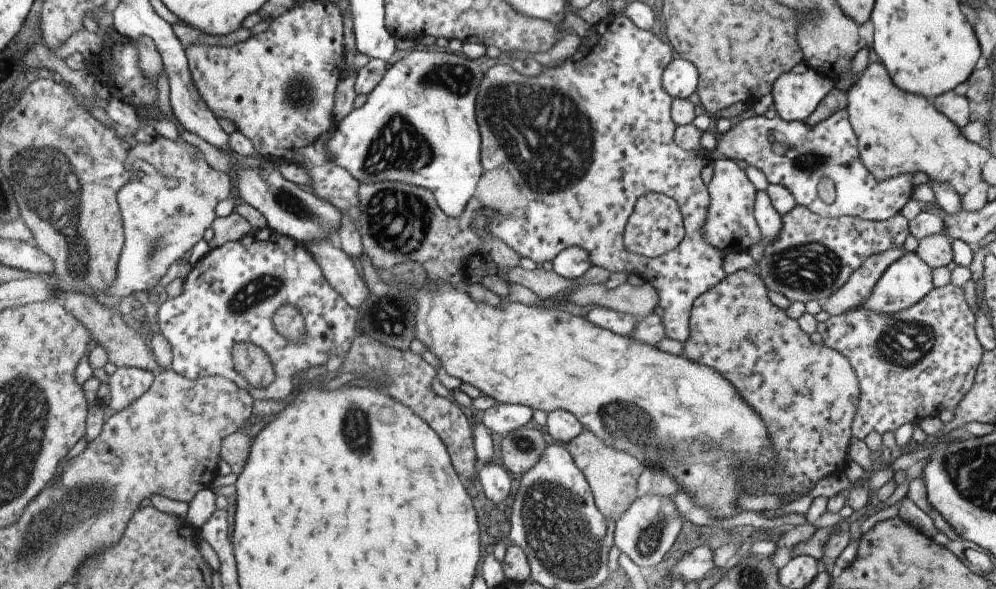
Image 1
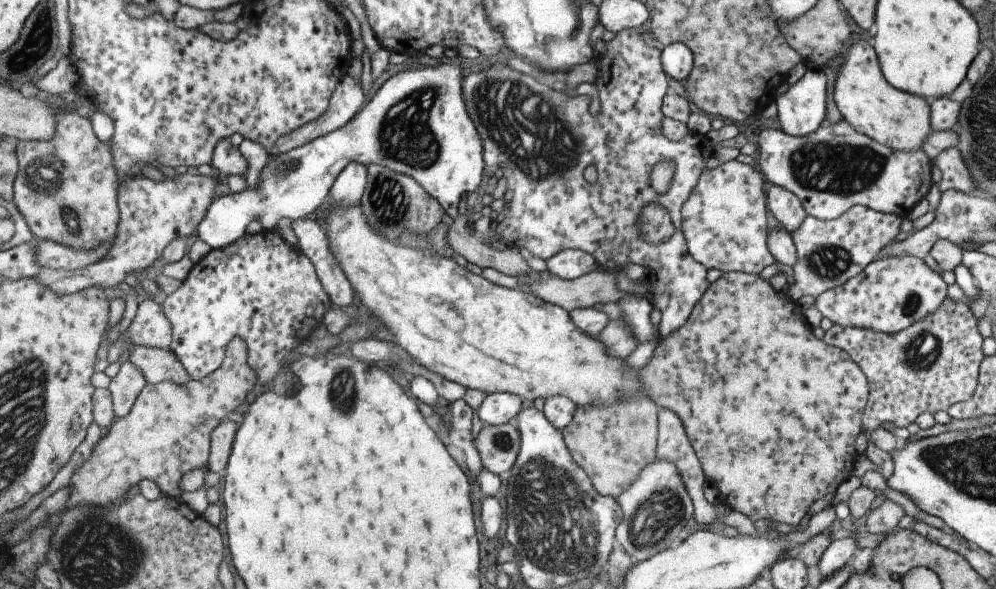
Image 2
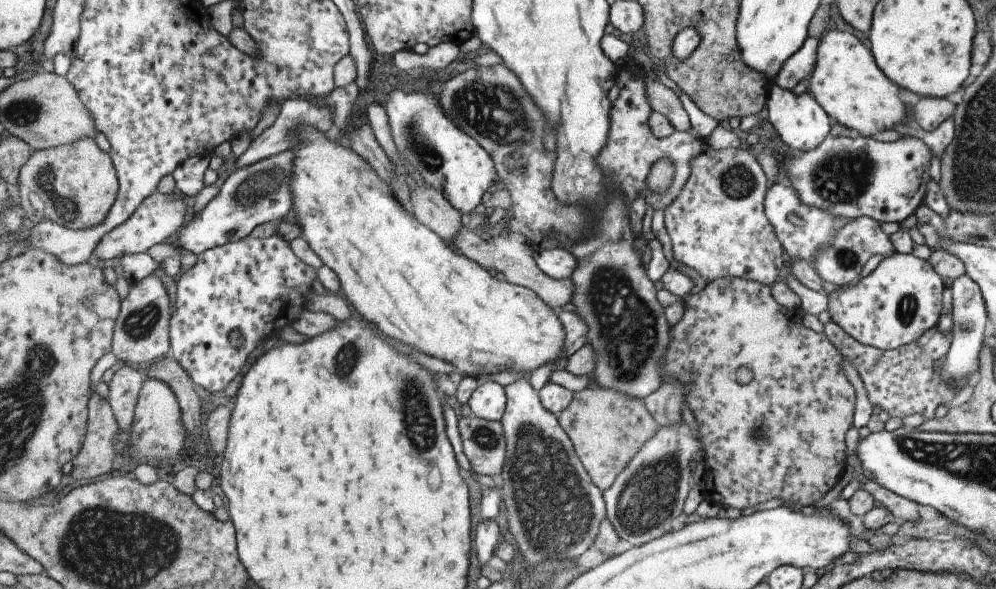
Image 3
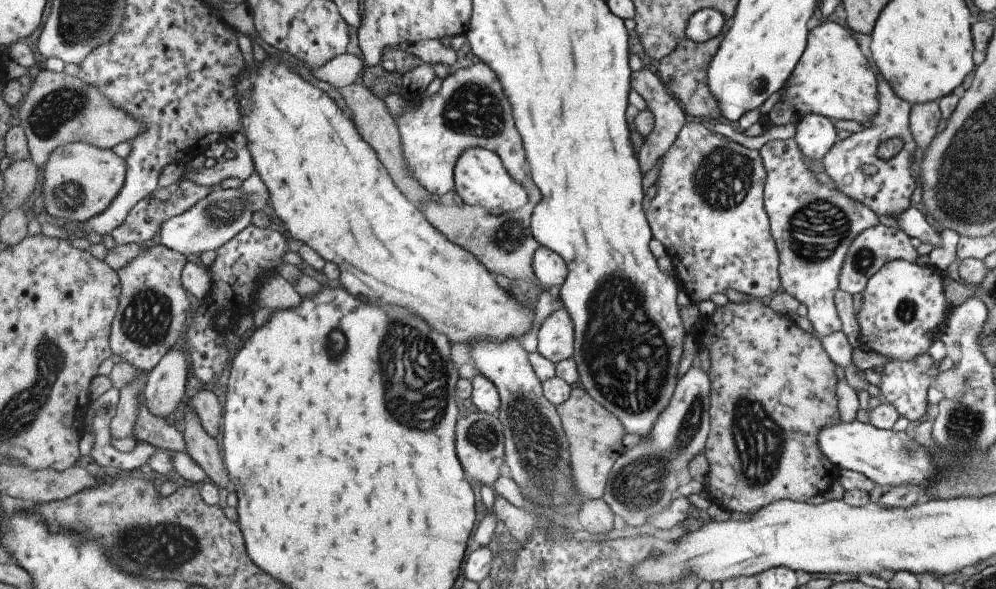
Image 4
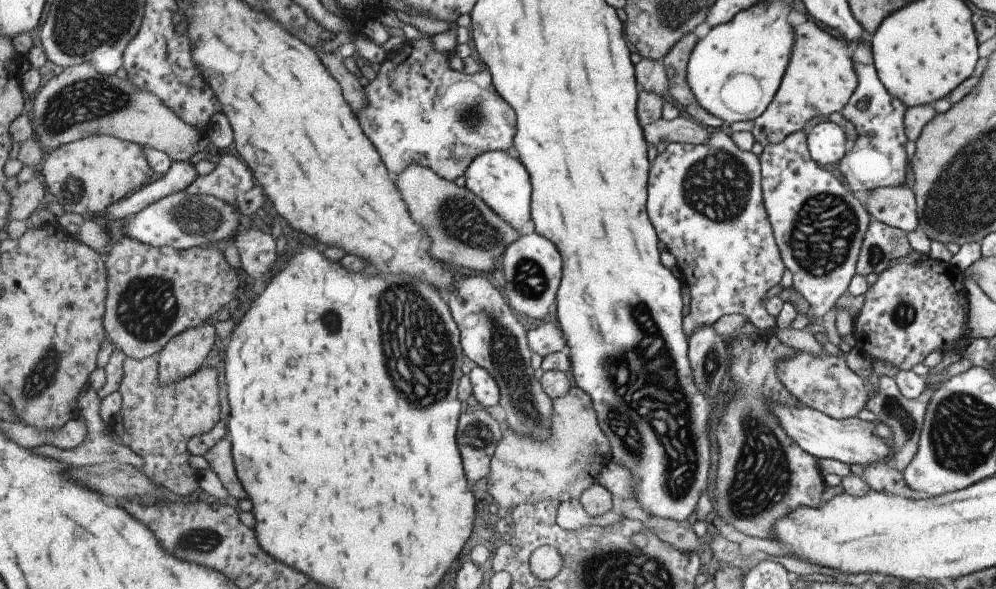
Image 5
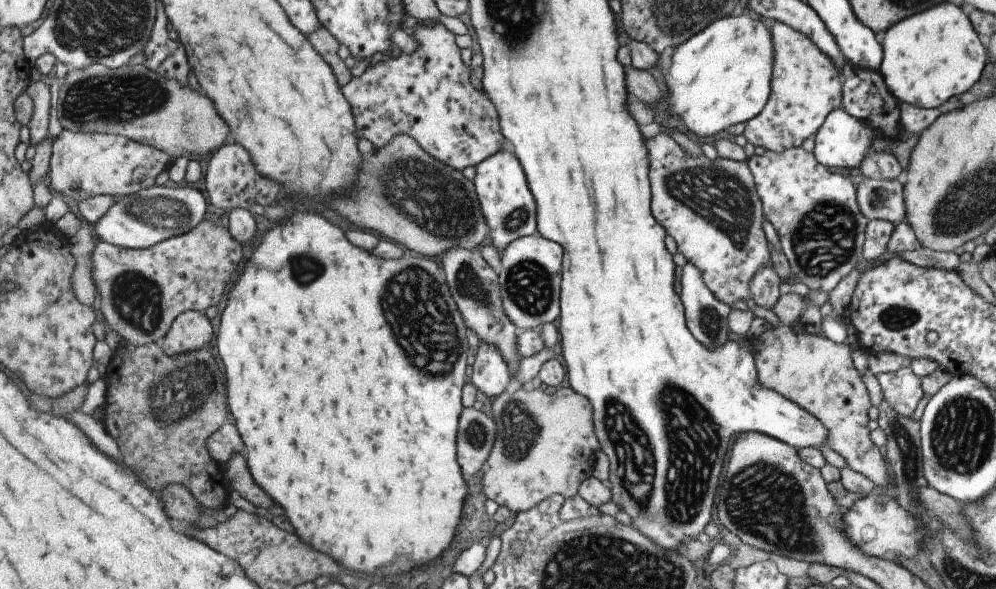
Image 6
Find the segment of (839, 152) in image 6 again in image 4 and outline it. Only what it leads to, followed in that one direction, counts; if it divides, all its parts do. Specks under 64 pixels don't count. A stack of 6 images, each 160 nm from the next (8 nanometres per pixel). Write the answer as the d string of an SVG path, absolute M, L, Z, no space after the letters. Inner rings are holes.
M807 113L795 122L792 139L806 159L819 160L838 140L836 129L827 117Z

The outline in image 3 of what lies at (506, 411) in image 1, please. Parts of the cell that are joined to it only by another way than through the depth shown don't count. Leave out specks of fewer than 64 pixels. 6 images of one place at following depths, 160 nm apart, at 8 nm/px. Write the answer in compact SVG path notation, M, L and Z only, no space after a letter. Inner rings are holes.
M483 382L467 400L471 414L485 421L500 421L505 407L505 392L495 382Z

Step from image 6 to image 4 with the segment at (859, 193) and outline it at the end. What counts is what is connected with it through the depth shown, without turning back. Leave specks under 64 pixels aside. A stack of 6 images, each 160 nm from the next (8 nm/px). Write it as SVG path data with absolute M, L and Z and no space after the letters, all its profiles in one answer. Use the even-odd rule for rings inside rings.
M907 207L898 217L893 217L899 229L901 229L908 237L915 237L934 247L941 247L940 233L935 230L930 220L925 217L922 211L917 211L915 207Z

